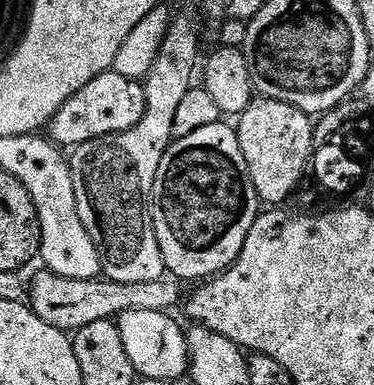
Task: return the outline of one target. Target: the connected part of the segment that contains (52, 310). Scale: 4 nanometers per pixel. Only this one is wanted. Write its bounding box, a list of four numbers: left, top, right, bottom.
[28,269,183,333]

